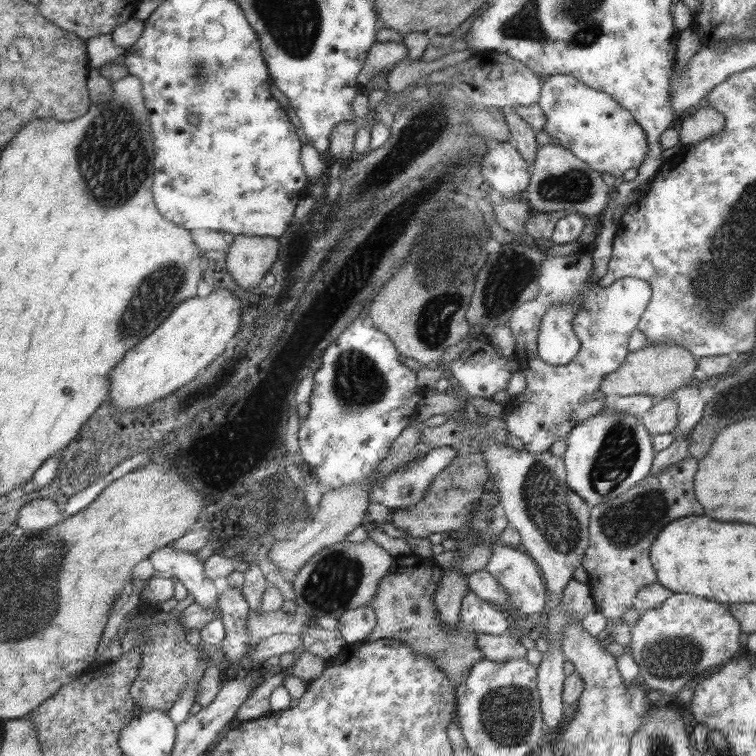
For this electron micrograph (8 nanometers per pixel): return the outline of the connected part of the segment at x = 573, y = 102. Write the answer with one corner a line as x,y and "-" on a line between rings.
567,74
549,75
542,82
542,90
536,104
539,105
547,118
543,131
550,138
556,138
560,147
569,150
575,158
582,159
582,162
585,162
591,170
610,174
617,180
622,177
625,170
637,169
647,158
648,143
642,127
635,121
630,111
619,106
619,103
616,103
605,91
593,90
586,83
579,82
577,78

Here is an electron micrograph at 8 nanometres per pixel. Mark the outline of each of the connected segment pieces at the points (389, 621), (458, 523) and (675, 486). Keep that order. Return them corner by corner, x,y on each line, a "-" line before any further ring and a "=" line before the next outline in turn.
413,554
403,557
393,557
393,562
387,574
377,585
377,590
369,606
373,609
376,617
375,627
365,636
363,642
376,642
379,639
394,639
406,645
414,654
425,656
432,660
434,666
443,674
447,674
447,681
451,685
459,686
465,680
467,672
479,661
482,660
482,652
476,648
476,634
470,630
463,629
461,624
456,628
446,628
435,609
434,593
441,580
441,568
434,562
415,557
=
476,412
475,415
484,418
484,424
481,427
474,427
473,429
465,427
462,423
456,422
454,415
451,415
451,418
441,426
426,427
423,425
421,427
421,435
419,435
416,446
417,450
413,452
412,460
423,460
433,448
441,448
441,446
449,446
457,453
455,458
451,460
451,464
441,470
438,476
431,481
431,484
427,487
427,492
417,503
413,503
411,507
393,512
392,524
395,528
403,530
415,538
425,538
433,532
444,534
449,530
467,529
469,518
473,516
473,512
477,508
477,501
485,492
484,484
489,478
489,472
485,468
485,460
483,460
481,450
479,450
481,439
489,437
503,445
512,443
509,432
505,429
503,419
489,419
=
685,457
659,473
643,478
642,481
635,484
634,488
626,490
625,493
619,493
617,497
611,497
608,501
590,507
589,545
583,552
581,565
588,576
586,585
589,587
596,609
608,621
606,629
610,632
616,623
622,622
625,610
632,607
635,594
641,589
641,586
656,582
656,572
650,561
650,546
651,542
655,540
655,536
669,522
673,522
677,518
683,518
689,514
693,514
693,516
703,514
701,506
697,504
697,500
693,496
695,468
697,468
697,459

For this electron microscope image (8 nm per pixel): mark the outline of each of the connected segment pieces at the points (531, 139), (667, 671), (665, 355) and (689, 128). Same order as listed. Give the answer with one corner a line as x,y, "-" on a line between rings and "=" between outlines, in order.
512,107
502,108
501,113
510,130
508,143
518,150
518,154
526,159
527,163
534,163
537,153
537,144
535,143
536,132
520,116
515,114
=
672,593
659,606
640,613
637,623
631,628
627,651
637,664
638,675
641,676
643,684
649,689
651,695
665,692
673,696
675,690
683,688
687,682
709,676
715,671
711,666
726,664
739,652
740,624
730,614
727,606
727,603
717,604
713,600
694,594
=
646,344
637,351
628,352
625,360
614,373
603,378
599,388
606,396
625,397
629,395
649,395
659,400
667,394
674,394
675,389
687,385
693,380
695,360
690,351
677,345
=
710,106
698,109
692,115
684,115
677,127
678,144
682,148
695,148
702,141
719,134
724,122
724,116

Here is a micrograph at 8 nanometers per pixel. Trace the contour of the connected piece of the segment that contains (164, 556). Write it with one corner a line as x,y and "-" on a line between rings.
168,545
151,552
147,558
160,575
179,580
188,594
193,596
195,604
205,610
213,610
217,592
212,579
205,576
203,561
198,559
196,552
181,552
179,548
175,550

